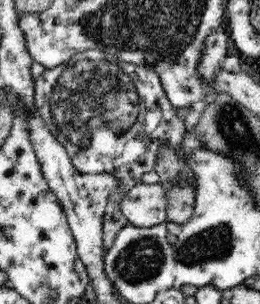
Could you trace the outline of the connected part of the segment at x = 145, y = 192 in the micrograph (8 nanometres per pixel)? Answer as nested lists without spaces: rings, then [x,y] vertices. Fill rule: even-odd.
[[[158,182],[155,184],[136,184],[130,191],[126,192],[121,199],[121,210],[129,224],[146,228],[167,222],[166,205],[168,205],[168,202],[165,199],[166,191],[168,191],[168,188]]]

